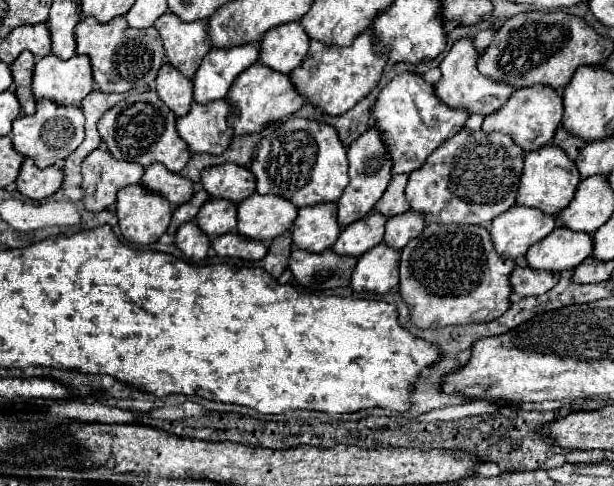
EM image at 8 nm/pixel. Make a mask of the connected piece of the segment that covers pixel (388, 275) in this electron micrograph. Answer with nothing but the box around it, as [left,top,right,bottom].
[350,242,400,294]

